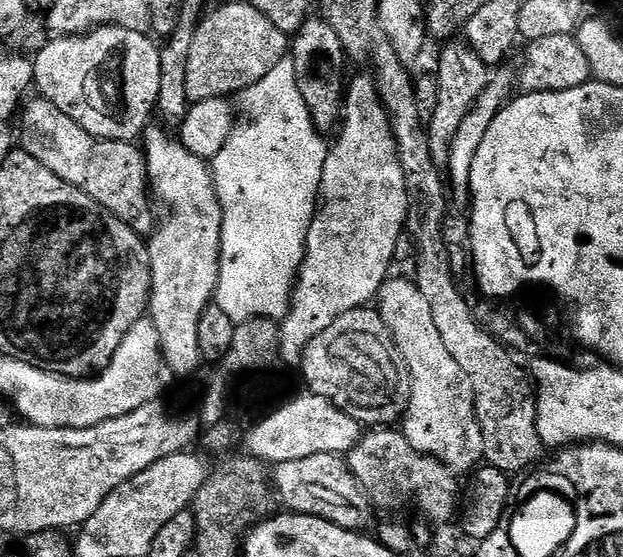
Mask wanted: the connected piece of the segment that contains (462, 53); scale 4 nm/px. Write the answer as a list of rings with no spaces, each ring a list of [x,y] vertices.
[[[449,42],[444,45],[441,57],[437,60],[435,73],[439,82],[439,104],[435,109],[435,116],[427,124],[429,145],[431,146],[431,158],[439,166],[449,163],[449,147],[453,142],[455,130],[459,130],[459,122],[475,106],[479,94],[489,85],[491,68],[481,60],[479,53],[469,44]]]

